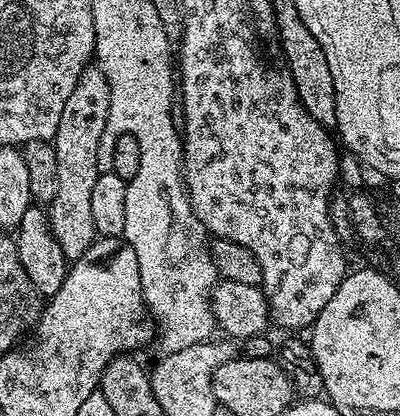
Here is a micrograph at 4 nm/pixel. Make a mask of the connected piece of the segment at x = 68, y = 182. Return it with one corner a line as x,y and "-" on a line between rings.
103,68
84,69
70,99
66,99
66,107
62,107
62,119
54,138
58,155
58,195
54,195
51,205
46,209
48,226
52,229
54,239
58,239
58,247
62,247
62,253
69,263
76,261
98,240
90,199
94,183
102,172
100,144
109,115
110,83

